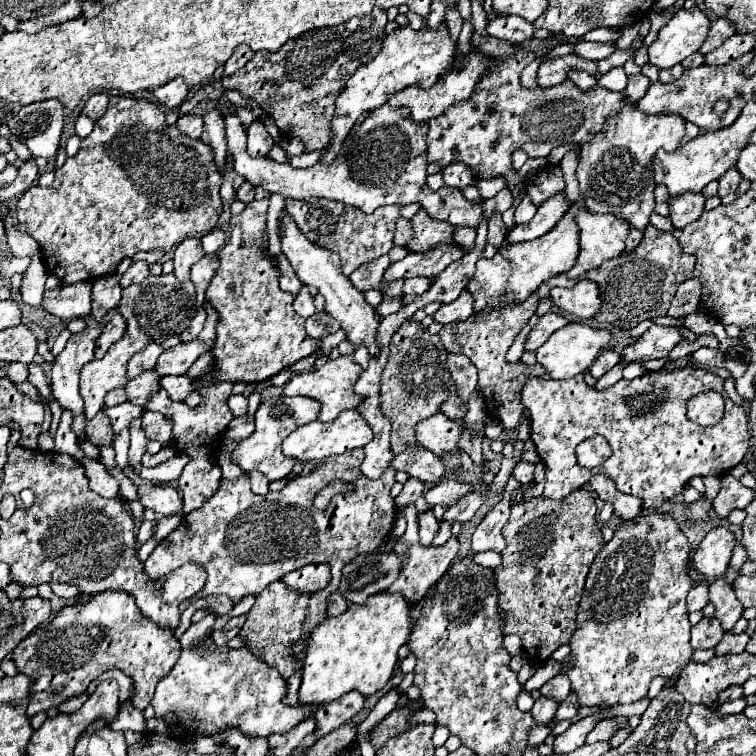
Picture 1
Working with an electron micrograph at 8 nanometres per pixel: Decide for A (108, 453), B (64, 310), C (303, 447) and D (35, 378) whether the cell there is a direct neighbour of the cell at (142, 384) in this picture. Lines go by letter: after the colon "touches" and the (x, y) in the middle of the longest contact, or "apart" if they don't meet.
A: apart
B: apart
C: apart
D: apart

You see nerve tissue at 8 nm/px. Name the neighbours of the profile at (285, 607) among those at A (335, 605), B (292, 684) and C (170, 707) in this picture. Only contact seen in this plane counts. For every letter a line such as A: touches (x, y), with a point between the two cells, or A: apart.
A: apart
B: touches (292, 672)
C: touches (266, 662)

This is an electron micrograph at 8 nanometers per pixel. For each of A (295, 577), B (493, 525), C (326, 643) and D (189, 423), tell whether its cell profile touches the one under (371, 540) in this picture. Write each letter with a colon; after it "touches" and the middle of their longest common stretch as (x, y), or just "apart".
A: touches (312, 564)
B: apart
C: touches (316, 626)
D: touches (208, 498)

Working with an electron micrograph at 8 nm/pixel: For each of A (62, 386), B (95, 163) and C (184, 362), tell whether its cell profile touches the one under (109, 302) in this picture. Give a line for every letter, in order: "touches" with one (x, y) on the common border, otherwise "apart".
A: touches (104, 316)
B: touches (103, 277)
C: apart

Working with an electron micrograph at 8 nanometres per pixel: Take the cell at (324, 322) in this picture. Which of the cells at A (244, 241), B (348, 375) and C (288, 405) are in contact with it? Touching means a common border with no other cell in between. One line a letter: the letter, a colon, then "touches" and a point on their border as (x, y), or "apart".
A: touches (307, 333)
B: apart
C: apart

